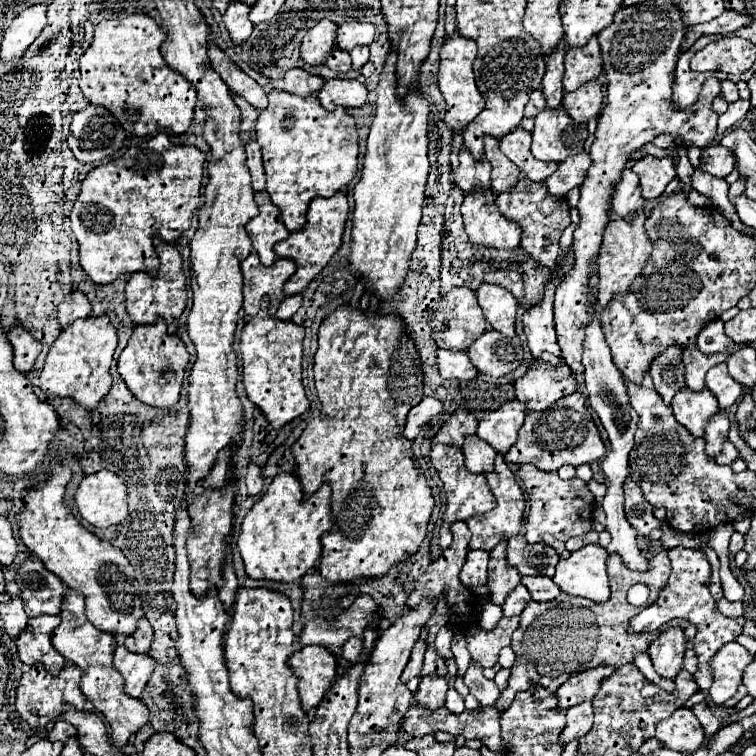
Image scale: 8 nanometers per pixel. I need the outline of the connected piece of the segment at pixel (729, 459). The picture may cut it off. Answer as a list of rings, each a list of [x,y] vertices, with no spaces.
[[[727,441],[727,443],[723,445],[723,453],[717,457],[717,463],[721,463],[721,465],[731,465],[737,457],[739,457],[739,455],[737,455],[735,447]]]

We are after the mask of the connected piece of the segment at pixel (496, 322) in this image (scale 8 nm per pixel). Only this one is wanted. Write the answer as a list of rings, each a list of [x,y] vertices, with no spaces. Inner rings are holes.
[[[483,283],[477,289],[477,299],[483,309],[483,315],[487,323],[503,333],[505,337],[515,337],[515,315],[519,309],[519,301],[509,293],[503,291],[503,287],[495,287],[489,283]]]

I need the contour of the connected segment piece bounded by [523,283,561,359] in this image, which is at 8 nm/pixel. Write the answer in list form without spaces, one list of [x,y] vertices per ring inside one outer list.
[[[549,283],[545,297],[541,303],[531,307],[523,315],[523,327],[527,335],[529,349],[535,359],[539,359],[543,353],[553,353],[561,357],[557,337],[555,337],[555,323],[553,323],[553,293],[557,285]]]

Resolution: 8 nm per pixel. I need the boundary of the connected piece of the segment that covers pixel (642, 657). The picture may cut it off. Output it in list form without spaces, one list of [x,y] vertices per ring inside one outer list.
[[[637,653],[637,657],[635,657],[635,665],[639,667],[639,671],[641,671],[651,683],[659,685],[659,683],[663,681],[663,679],[653,671],[653,665],[651,665],[651,659],[649,659],[647,653]]]

